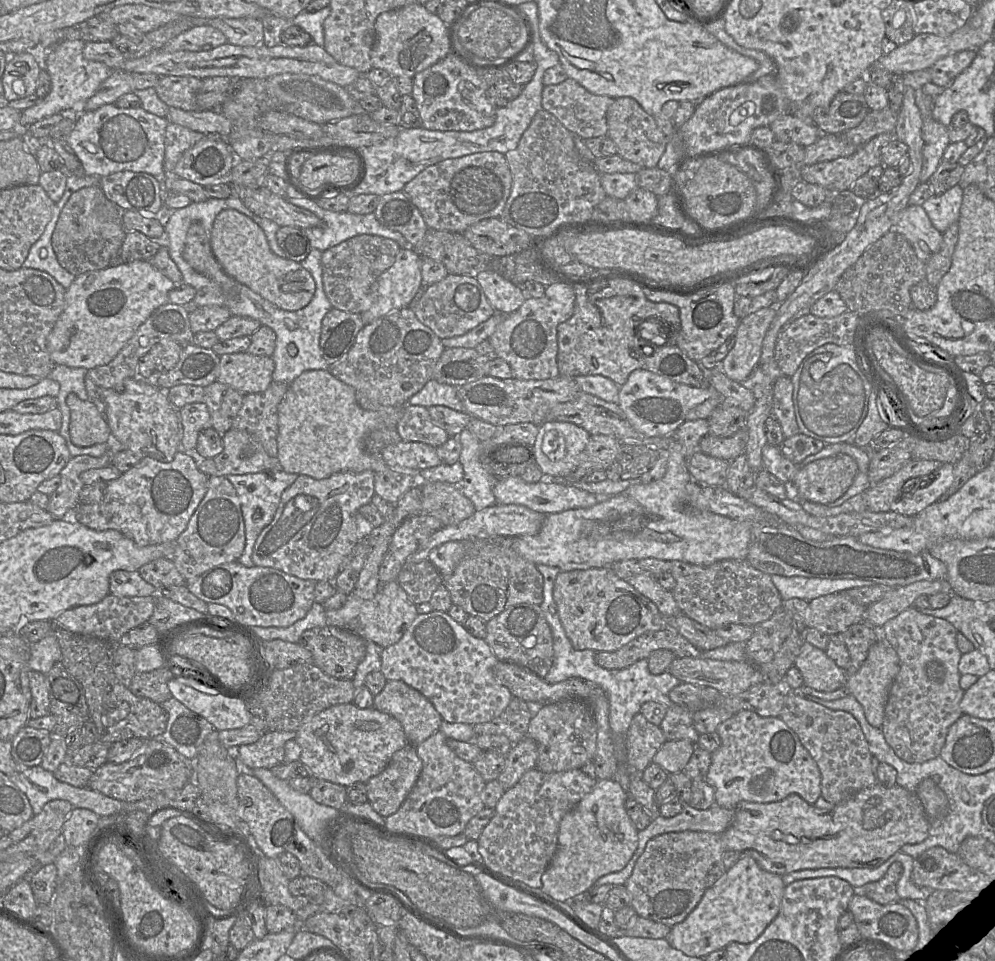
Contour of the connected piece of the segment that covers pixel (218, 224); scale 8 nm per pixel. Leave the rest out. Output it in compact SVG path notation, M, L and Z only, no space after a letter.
M227 209L217 215L211 232L211 248L228 276L281 309L300 310L313 298L316 285L311 273L301 263L276 255L262 228L237 210Z

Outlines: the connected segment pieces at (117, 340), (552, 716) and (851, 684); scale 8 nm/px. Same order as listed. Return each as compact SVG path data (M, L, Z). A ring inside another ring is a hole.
M149 261L123 263L76 277L65 292L64 309L48 337L47 347L51 360L55 365L87 370L108 364L128 343L140 325L159 307L168 303L168 294L175 287Z
M567 699L544 705L531 719L527 737L534 739L537 743L538 759L536 768L545 773L581 769L586 762L593 760L597 750L596 721L589 706L579 699Z
M882 637L868 651L866 660L854 673L848 673L846 688L849 695L862 705L867 721L876 728L882 728L889 688L900 669L897 652Z

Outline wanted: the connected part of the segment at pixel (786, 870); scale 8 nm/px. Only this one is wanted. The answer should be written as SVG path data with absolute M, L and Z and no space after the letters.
M876 783L853 794L832 810L821 810L797 794L771 803L740 802L734 809L731 825L722 833L726 850L753 858L763 870L785 876L800 870L822 868L876 868L906 844L917 844L930 834L931 823L916 791L899 785L886 788Z

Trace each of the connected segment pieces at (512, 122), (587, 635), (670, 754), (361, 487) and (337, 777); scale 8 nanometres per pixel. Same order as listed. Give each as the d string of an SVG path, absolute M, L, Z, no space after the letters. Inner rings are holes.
M539 25L537 32L533 32L533 36L534 37L531 37L531 45L533 44L534 48L535 64L535 73L533 78L528 84L523 86L521 94L515 100L510 102L507 106L496 108L496 119L493 125L474 131L436 131L427 130L421 126L413 128L400 127L400 131L397 136L389 138L380 144L361 148L366 173L363 181L359 184L359 186L353 192L349 193L349 197L358 194L370 193L382 196L387 193L401 191L407 182L412 180L426 167L446 159L458 158L473 153L489 151L496 151L505 155L507 152L516 149L521 136L530 125L535 114L543 109L542 91L544 86L542 81L545 71L560 63L557 53L548 48L542 40L539 32Z
M611 567L561 571L555 580L553 597L561 624L575 650L614 652L644 633L668 626L657 606L619 578Z
M688 740L666 741L655 754L653 763L668 774L683 772L694 748L695 745Z
M367 470L359 473L353 472L338 472L332 474L328 478L314 479L306 475L298 475L297 479L291 486L285 489L281 495L281 499L276 510L275 516L270 524L268 524L259 534L252 552L252 560L254 565L262 567L271 567L285 572L286 574L296 576L305 580L315 581L333 581L337 574L345 567L345 559L358 543L355 525L355 515L360 507L371 503L374 492L375 472Z
M352 702L334 705L318 712L296 730L294 739L302 749L299 760L309 768L310 776L346 787L355 782L366 783L371 777L381 773L393 754L409 744L403 727L396 718L374 707L361 709Z

